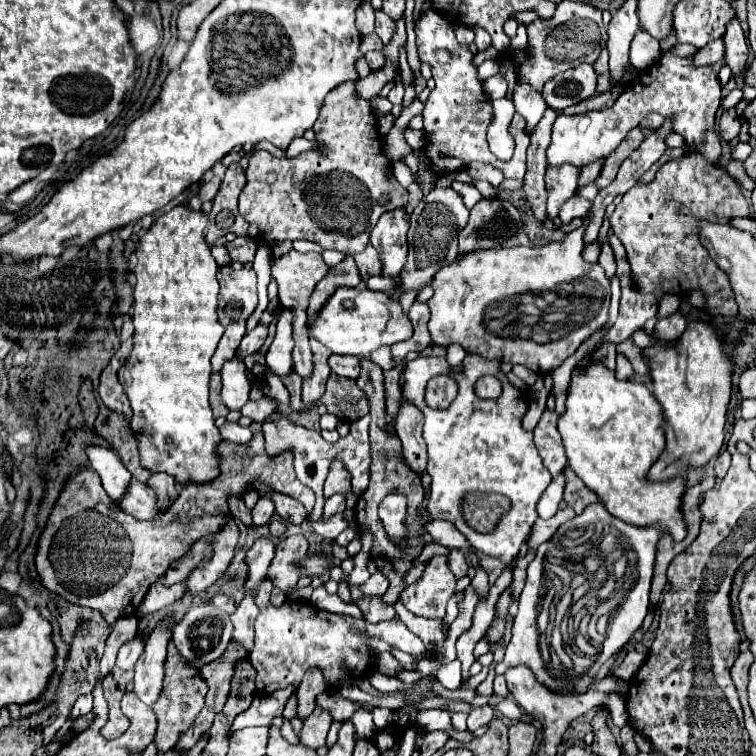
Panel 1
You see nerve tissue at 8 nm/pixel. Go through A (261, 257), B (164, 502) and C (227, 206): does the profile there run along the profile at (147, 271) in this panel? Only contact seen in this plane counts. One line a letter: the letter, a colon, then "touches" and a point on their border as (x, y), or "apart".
A: apart
B: touches (168, 475)
C: touches (204, 232)

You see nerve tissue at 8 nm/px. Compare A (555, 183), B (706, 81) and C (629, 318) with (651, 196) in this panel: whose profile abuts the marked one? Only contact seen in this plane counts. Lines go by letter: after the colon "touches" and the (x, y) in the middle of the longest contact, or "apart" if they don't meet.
A: apart
B: touches (705, 159)
C: touches (630, 270)

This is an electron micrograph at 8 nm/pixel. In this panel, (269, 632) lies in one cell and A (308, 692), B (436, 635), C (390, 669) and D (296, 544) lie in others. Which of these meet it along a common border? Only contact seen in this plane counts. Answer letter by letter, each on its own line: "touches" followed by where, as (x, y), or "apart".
A: touches (322, 675)
B: touches (413, 634)
C: touches (373, 661)
D: touches (269, 567)

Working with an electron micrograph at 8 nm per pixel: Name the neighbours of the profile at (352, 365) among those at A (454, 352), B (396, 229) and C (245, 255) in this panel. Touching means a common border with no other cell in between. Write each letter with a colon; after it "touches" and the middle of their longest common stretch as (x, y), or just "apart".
A: apart
B: apart
C: apart

